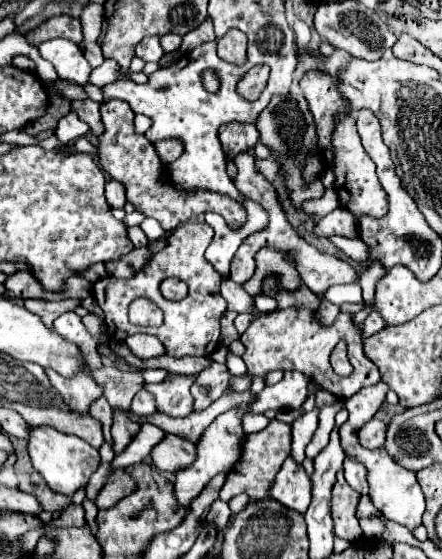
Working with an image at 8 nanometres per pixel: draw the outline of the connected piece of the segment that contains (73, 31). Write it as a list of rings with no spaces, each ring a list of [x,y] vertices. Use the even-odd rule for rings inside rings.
[[[54,16],[48,22],[40,24],[36,30],[26,34],[28,42],[38,46],[42,40],[50,40],[50,38],[68,38],[79,45],[83,40],[82,26],[78,20],[70,18],[70,16]]]

